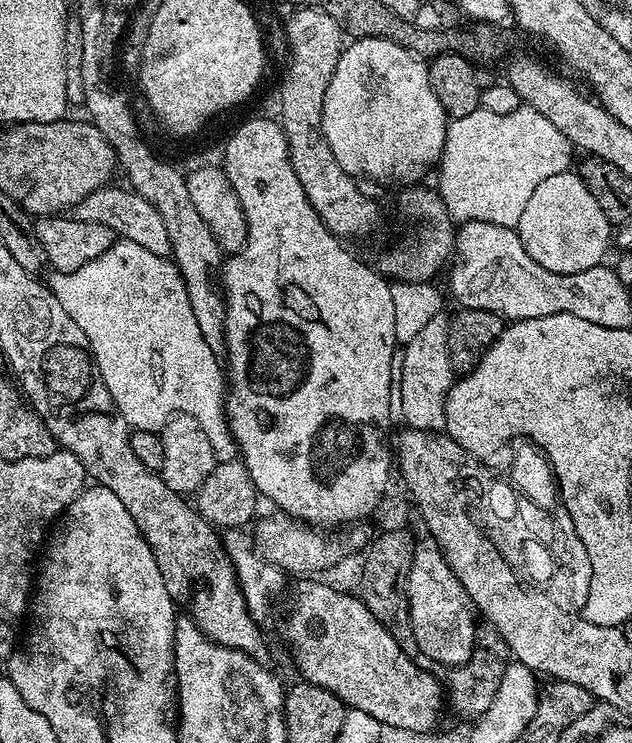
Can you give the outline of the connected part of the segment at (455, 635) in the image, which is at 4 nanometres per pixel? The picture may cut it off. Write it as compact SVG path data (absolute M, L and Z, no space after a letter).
M420 526L417 527L417 532L414 532L415 544L412 549L412 565L410 566L410 574L408 575L408 584L404 587L404 595L408 602L408 619L406 621L407 627L412 627L412 640L416 643L416 648L428 660L433 660L436 664L456 664L452 666L463 666L467 660L470 659L476 644L476 620L478 621L477 613L472 607L472 599L466 594L466 590L462 586L460 579L452 573L452 568L444 560L444 554L441 552L440 547L436 545L435 540L431 539L428 535L427 528Z

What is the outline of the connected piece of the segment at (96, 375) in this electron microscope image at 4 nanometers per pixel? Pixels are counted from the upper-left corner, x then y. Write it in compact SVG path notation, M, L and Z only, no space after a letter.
M56 344L56 350L50 356L42 358L42 381L48 391L46 404L39 405L38 411L42 419L54 416L60 422L70 422L82 418L82 416L104 416L108 422L124 420L122 414L114 406L110 398L110 390L106 390L106 382L102 382L100 371L96 369L96 362L87 347L81 346L76 354L74 350L68 352L68 344Z

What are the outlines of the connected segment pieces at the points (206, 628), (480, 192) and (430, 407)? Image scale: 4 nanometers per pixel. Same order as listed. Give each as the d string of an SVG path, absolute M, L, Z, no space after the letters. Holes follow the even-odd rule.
M158 474L149 475L148 480L133 485L132 490L118 490L116 493L122 506L130 510L130 518L134 518L138 530L157 557L173 556L177 570L184 572L185 578L192 583L191 611L196 625L216 644L238 648L254 660L267 661L268 648L260 633L261 625L253 620L248 610L236 568L224 551L217 529L203 520L195 507L184 501L187 499L181 493L170 490Z
M487 106L474 110L474 114L466 114L466 118L449 119L444 148L440 152L438 169L440 168L440 185L438 191L444 201L444 211L453 221L490 222L494 226L516 228L522 218L522 210L526 210L526 202L530 202L530 194L546 182L546 178L554 178L554 174L569 171L574 146L542 114L533 108L516 106L513 112L491 112ZM548 140L552 140L552 160L548 160Z
M440 311L403 347L402 377L396 386L398 410L409 427L428 432L443 431L445 426L445 398L456 380L450 366L448 336L451 317Z

